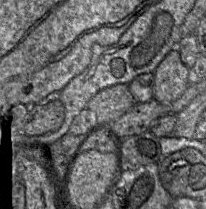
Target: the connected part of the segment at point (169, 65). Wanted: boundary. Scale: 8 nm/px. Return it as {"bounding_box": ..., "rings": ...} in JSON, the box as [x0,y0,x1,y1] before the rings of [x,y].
{"bounding_box":[153,50,189,104],"rings":[[[171,50],[153,72],[153,99],[161,104],[170,104],[177,100],[189,85],[188,73],[189,68],[182,62],[179,52]]]}

